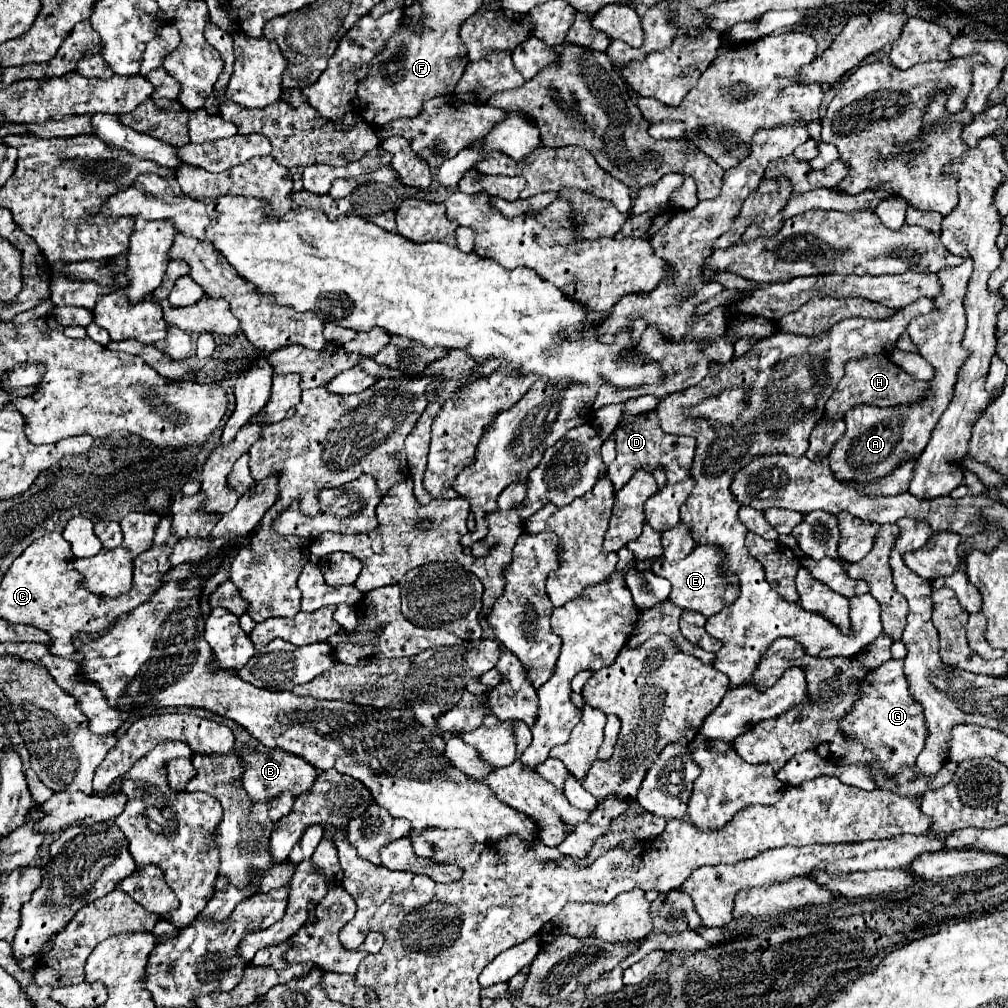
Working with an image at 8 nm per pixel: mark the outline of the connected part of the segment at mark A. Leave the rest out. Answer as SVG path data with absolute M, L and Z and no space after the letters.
M964 259L962 265L942 269L938 279L942 281L942 295L934 299L934 311L924 319L914 319L908 325L908 333L918 347L920 355L934 365L936 377L932 379L934 389L930 389L930 397L922 401L922 405L898 405L890 409L878 409L868 405L858 405L858 409L850 409L846 413L846 433L830 451L830 467L838 481L854 481L858 485L872 483L874 479L882 479L890 475L898 465L902 465L908 457L918 457L930 441L930 433L936 427L940 415L952 401L956 373L962 363L968 359L968 351L962 347L962 337L966 329L966 311L962 307L962 299L966 295L966 287L972 275L970 259Z

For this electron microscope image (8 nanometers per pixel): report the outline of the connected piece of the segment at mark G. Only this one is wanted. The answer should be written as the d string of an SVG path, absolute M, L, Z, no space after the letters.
M890 659L878 669L868 671L860 689L860 699L854 703L852 713L840 721L840 729L846 737L864 743L864 747L876 755L886 775L894 775L898 769L914 765L916 757L924 749L928 727L922 705L912 697L908 689L904 659Z

